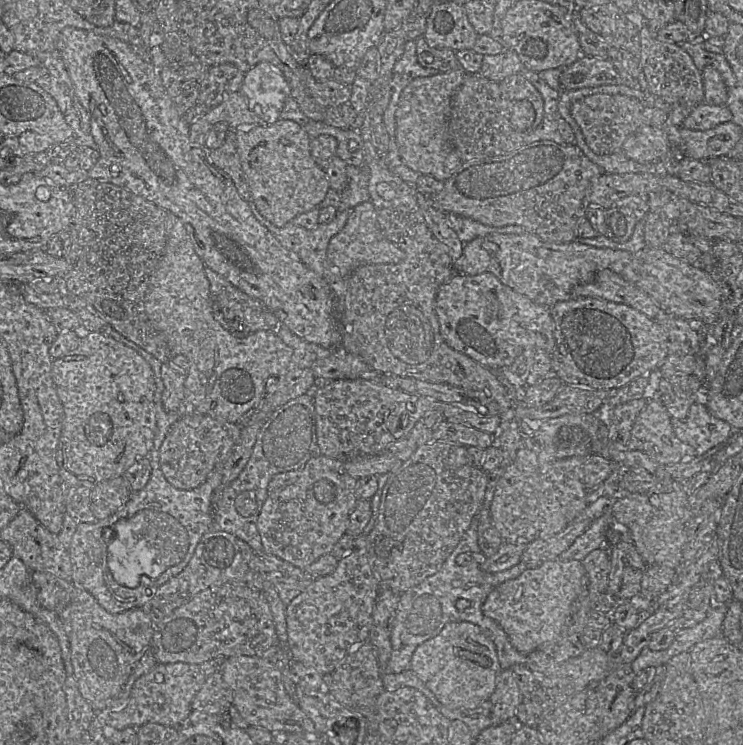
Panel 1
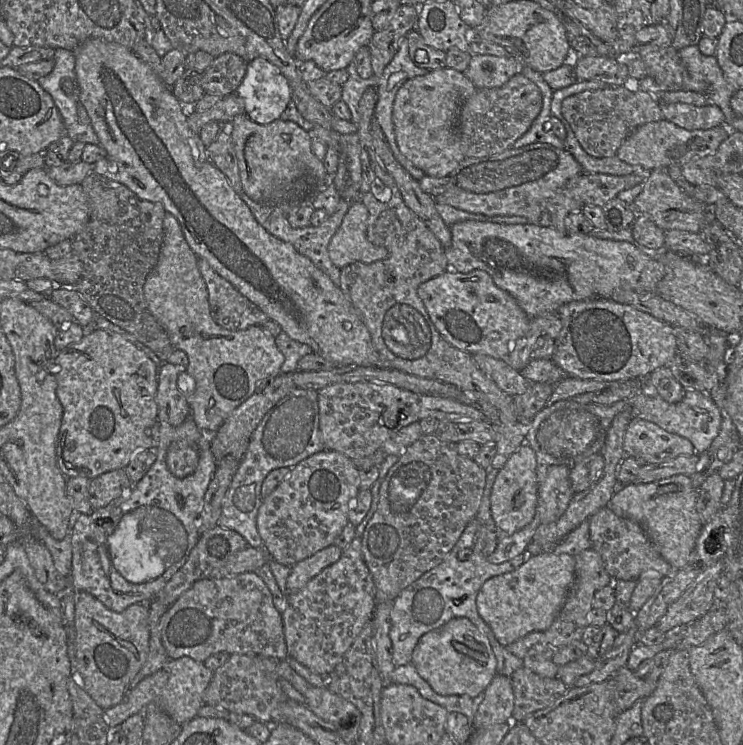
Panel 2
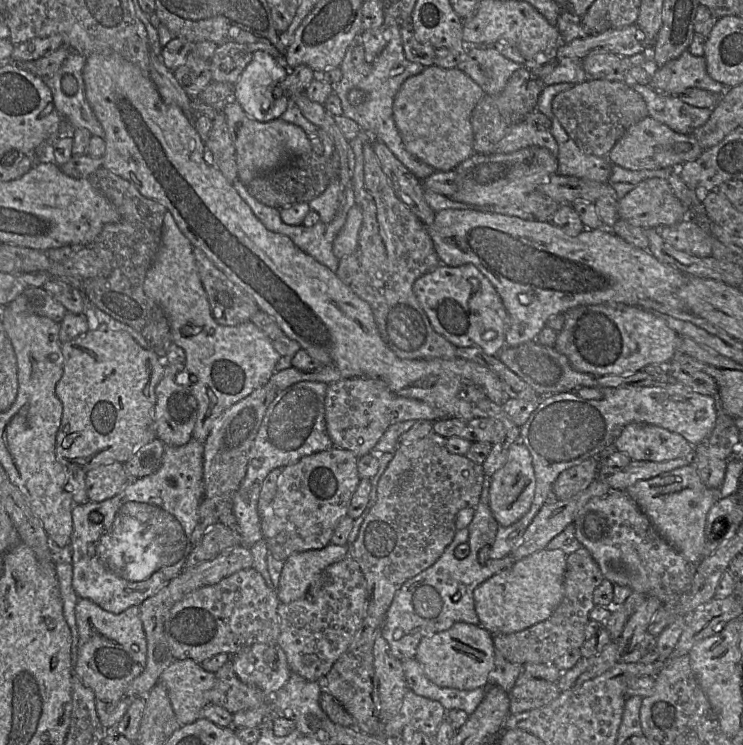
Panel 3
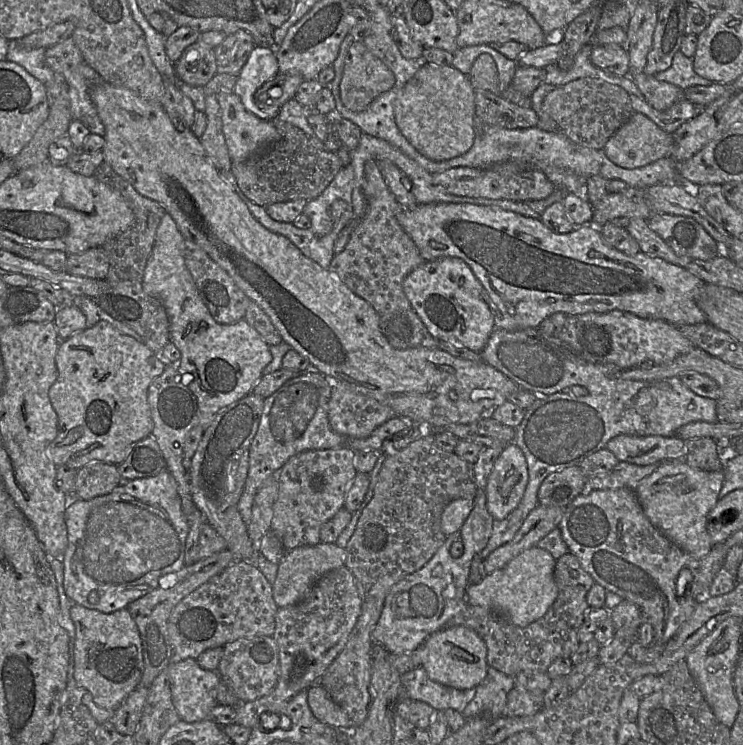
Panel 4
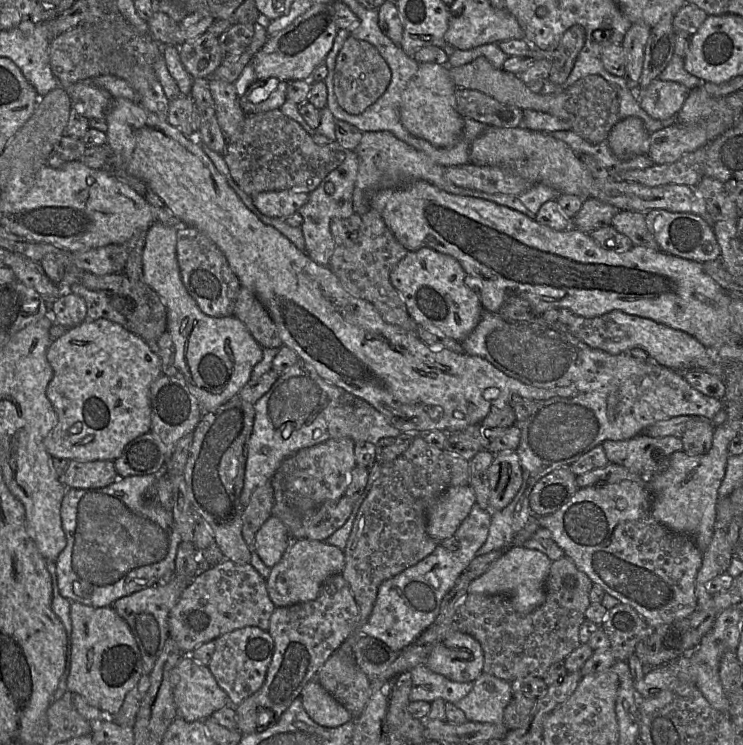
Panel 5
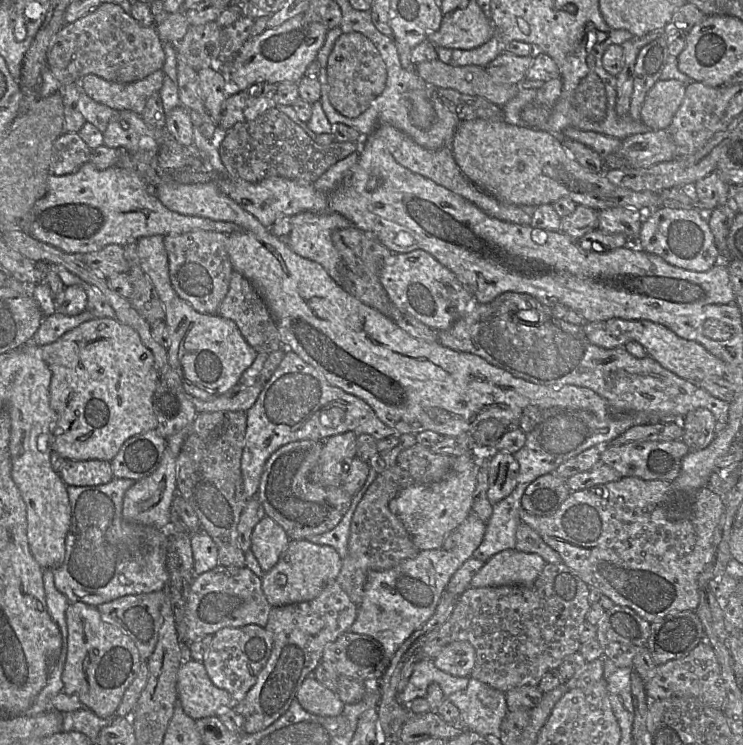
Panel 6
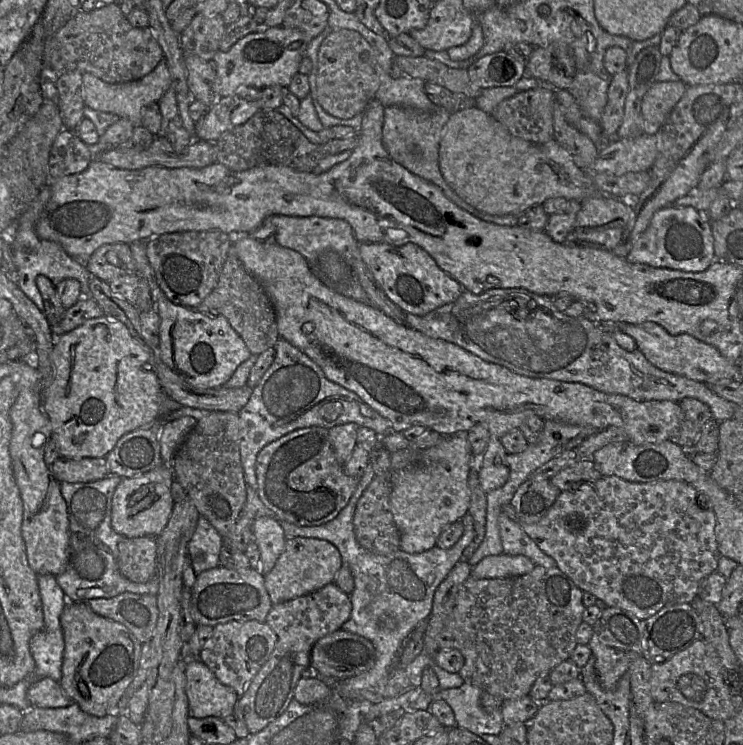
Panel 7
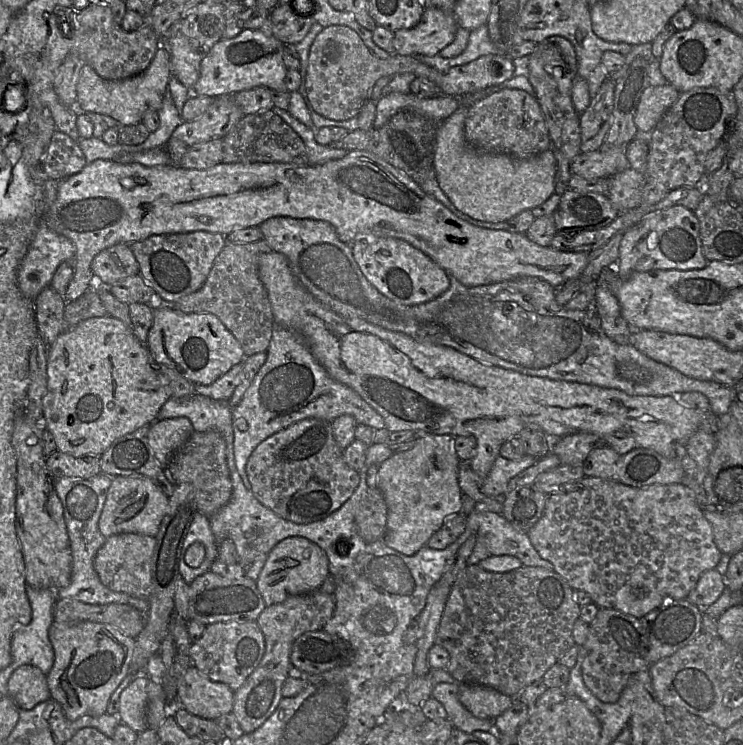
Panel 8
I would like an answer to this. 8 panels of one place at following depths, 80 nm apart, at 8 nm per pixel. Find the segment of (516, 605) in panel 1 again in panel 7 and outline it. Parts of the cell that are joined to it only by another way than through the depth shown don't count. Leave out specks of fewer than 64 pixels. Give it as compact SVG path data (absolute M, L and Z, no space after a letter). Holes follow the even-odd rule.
M504 553L487 556L472 568L470 576L474 579L496 579L522 576L531 572L535 564L523 555Z

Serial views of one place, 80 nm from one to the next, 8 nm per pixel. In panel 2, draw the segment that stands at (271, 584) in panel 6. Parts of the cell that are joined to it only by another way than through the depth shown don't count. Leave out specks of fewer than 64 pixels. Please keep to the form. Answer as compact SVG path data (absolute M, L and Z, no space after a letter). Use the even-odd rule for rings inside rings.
M332 544L293 565L286 581L287 594L304 588L322 570L337 562L342 552L342 549Z

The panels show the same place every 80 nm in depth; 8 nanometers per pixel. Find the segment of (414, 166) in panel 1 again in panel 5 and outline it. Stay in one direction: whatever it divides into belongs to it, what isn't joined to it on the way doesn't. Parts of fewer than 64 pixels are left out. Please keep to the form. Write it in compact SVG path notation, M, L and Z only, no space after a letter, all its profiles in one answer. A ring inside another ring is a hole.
M421 63L401 95L400 119L413 136L424 139L438 148L453 146L462 136L465 119L455 108L457 87L445 64Z

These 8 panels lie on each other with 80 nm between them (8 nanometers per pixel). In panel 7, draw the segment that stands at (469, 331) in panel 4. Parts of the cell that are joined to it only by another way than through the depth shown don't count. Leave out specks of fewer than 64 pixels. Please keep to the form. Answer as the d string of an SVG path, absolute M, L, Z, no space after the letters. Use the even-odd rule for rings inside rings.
M363 242L358 249L376 284L405 313L423 316L454 302L466 290L443 271L425 250L413 243L393 246Z

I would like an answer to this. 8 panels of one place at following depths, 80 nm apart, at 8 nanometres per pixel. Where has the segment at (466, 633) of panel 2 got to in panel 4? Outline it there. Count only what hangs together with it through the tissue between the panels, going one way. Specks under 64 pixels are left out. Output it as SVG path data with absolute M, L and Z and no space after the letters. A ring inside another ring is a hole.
M466 626L446 627L422 643L421 666L429 678L459 690L476 688L487 676L487 647L473 629Z

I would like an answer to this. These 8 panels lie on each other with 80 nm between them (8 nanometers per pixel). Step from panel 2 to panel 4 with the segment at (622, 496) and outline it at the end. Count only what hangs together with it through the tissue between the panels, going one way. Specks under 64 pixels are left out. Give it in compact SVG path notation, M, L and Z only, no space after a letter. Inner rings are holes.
M685 459L666 460L634 488L640 505L653 526L696 560L707 556L713 544L707 531L707 517L719 500L724 470L703 471L688 465Z

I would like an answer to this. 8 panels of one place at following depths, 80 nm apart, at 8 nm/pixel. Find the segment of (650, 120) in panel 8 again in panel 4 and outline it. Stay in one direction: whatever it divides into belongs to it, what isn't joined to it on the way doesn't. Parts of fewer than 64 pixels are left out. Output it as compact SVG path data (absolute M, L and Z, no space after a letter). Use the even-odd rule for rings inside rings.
M645 72L631 76L646 102L654 109L664 111L683 98L683 90L674 84L659 81Z

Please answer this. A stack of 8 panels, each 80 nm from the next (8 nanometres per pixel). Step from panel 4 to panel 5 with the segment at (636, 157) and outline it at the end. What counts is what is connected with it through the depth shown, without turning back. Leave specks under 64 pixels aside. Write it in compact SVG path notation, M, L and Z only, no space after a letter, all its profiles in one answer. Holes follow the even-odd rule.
M630 116L620 120L612 128L607 143L619 159L647 155L650 147L650 133L642 119Z

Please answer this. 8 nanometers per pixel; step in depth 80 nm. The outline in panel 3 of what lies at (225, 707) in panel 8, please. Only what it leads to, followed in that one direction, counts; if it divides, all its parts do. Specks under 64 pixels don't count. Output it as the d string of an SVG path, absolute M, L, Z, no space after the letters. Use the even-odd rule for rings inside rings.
M192 659L175 660L161 674L159 683L167 690L178 722L181 725L186 725L203 718L203 709L210 704L209 692L215 683L215 673L204 670Z

